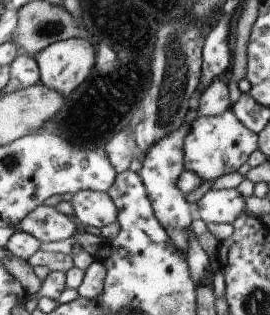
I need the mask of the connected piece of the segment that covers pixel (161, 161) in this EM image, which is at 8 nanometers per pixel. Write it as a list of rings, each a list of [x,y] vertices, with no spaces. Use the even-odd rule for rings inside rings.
[[[194,108],[192,112],[188,112],[186,122],[184,122],[178,132],[168,134],[166,138],[160,140],[160,144],[152,146],[152,150],[148,152],[145,158],[142,171],[139,173],[150,196],[156,218],[160,220],[160,224],[168,231],[170,240],[176,244],[176,248],[184,250],[186,254],[190,252],[190,234],[193,232],[190,230],[190,224],[192,224],[192,220],[196,218],[195,214],[193,214],[195,205],[190,204],[188,200],[186,200],[186,192],[178,188],[178,182],[180,182],[180,176],[186,171],[184,140],[186,136],[188,136],[188,132],[190,132],[192,122],[198,117],[198,109]]]

